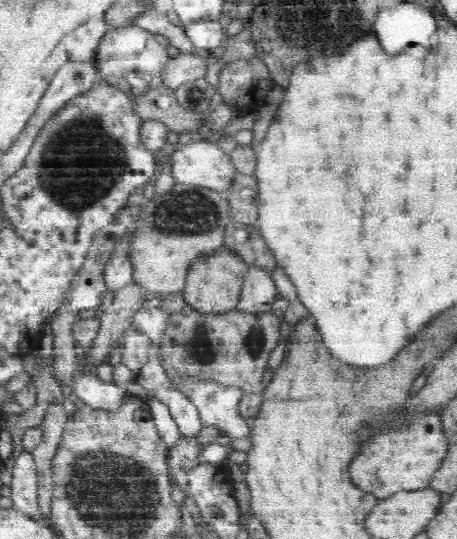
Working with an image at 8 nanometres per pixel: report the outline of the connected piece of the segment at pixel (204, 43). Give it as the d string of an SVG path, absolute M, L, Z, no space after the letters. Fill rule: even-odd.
M196 19L183 28L195 50L210 51L225 46L226 31L217 19Z

